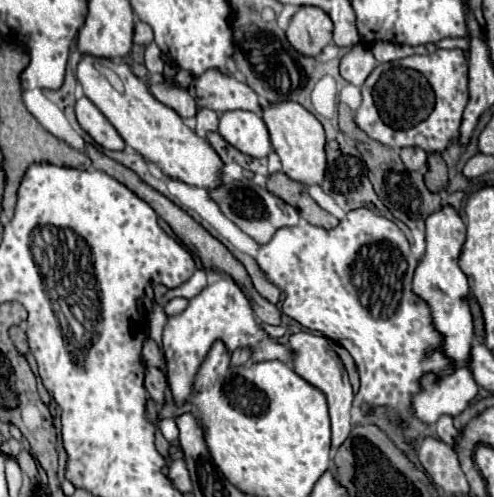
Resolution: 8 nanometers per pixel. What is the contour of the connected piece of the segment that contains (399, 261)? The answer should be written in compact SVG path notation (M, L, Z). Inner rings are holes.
M358 208L358 210L348 212L346 218L332 230L324 230L324 228L312 226L306 220L302 220L298 226L280 228L268 244L260 246L260 250L256 254L256 262L258 262L258 266L262 270L262 274L266 276L266 280L272 282L274 286L278 286L288 296L288 304L286 304L286 298L285 304L282 304L282 312L286 316L290 316L292 320L302 324L306 330L320 332L322 336L334 340L334 342L343 346L350 353L356 366L358 366L358 374L360 374L360 388L354 394L354 406L370 404L370 406L392 406L394 410L408 410L412 396L420 390L418 388L418 378L422 376L424 370L426 372L432 370L432 372L438 372L438 374L448 374L452 370L450 360L438 350L440 348L440 334L432 326L432 318L430 318L428 306L418 296L414 296L414 292L412 292L412 274L414 274L414 268L416 268L418 262L416 262L416 258L410 252L410 244L408 244L406 236L402 234L402 230L392 220L386 220L386 218L378 216L372 210L368 210L368 208Z

